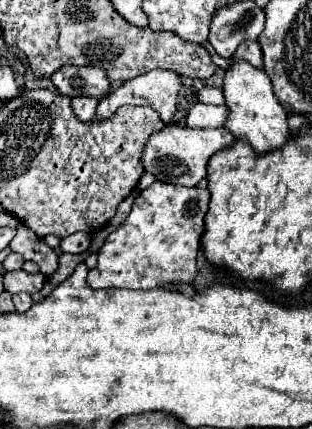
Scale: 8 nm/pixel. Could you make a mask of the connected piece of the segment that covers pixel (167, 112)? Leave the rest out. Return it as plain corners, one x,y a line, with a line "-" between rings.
153,69
123,83
103,101
99,101
95,119
109,117
121,105
147,105
153,107
165,123
171,123
173,115
177,113
175,99
181,89
183,83
179,75
165,69

